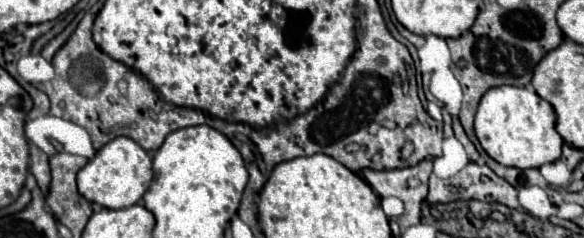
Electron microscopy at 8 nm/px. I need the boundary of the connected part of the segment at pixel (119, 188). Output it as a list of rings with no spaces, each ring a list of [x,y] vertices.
[[[118,137],[106,143],[106,147],[98,149],[94,159],[90,159],[86,167],[78,171],[78,191],[86,199],[90,199],[90,203],[98,203],[106,209],[124,209],[136,205],[146,193],[150,181],[152,181],[150,155],[138,143],[134,143],[134,139],[126,137]]]

